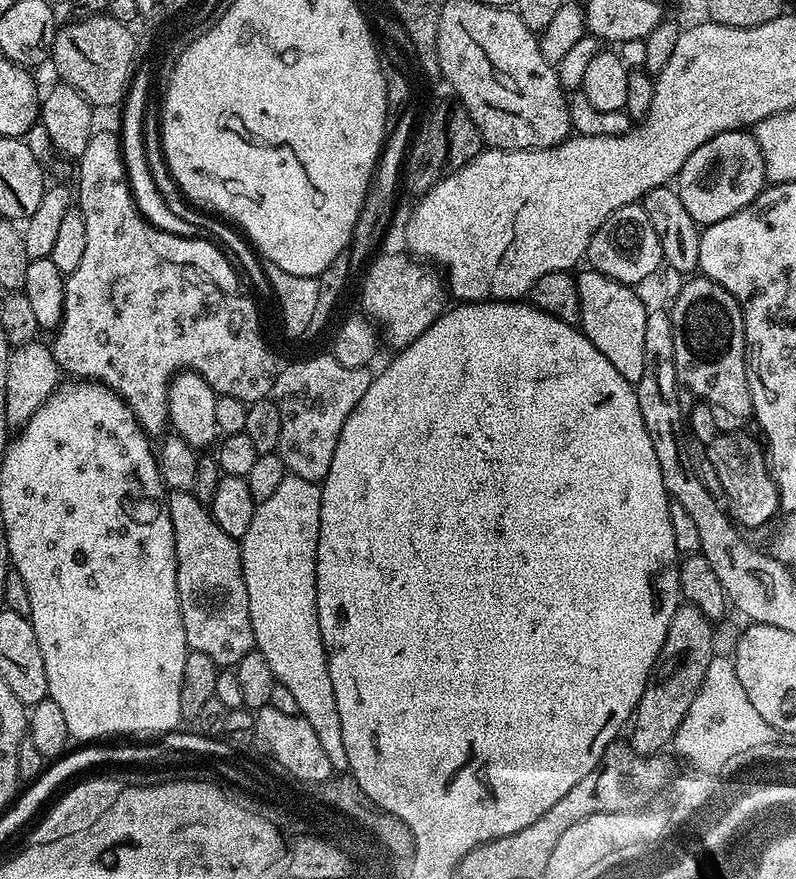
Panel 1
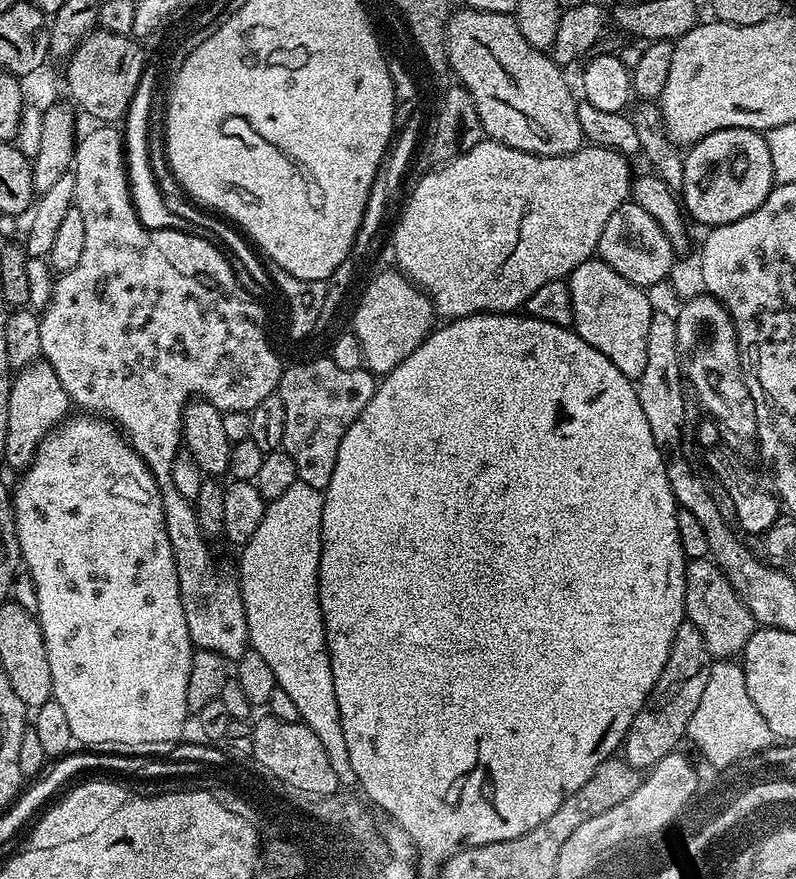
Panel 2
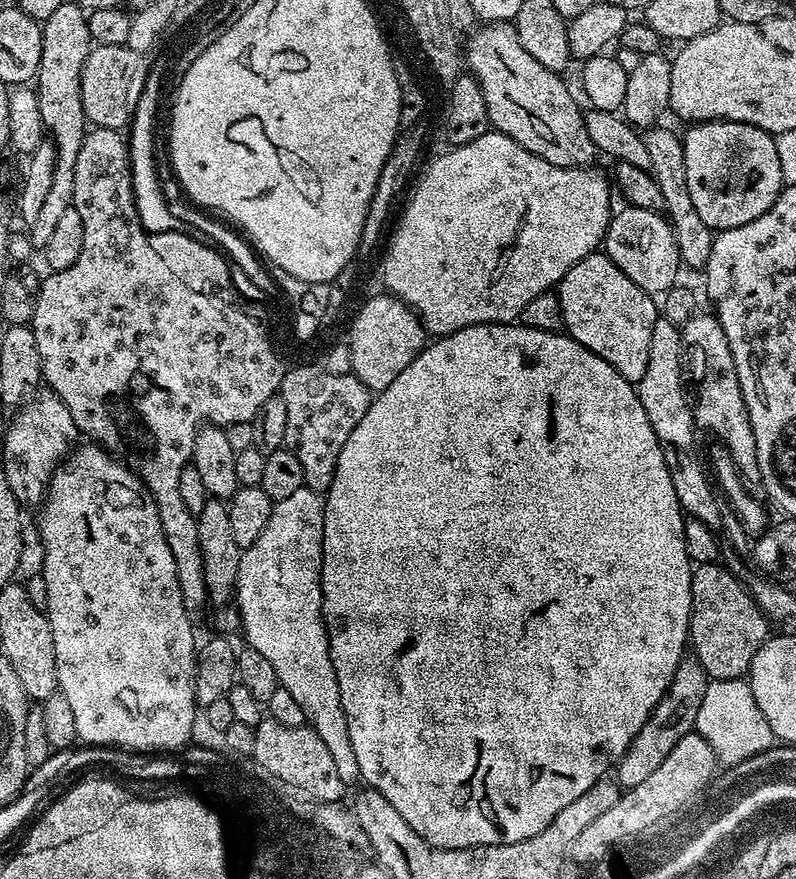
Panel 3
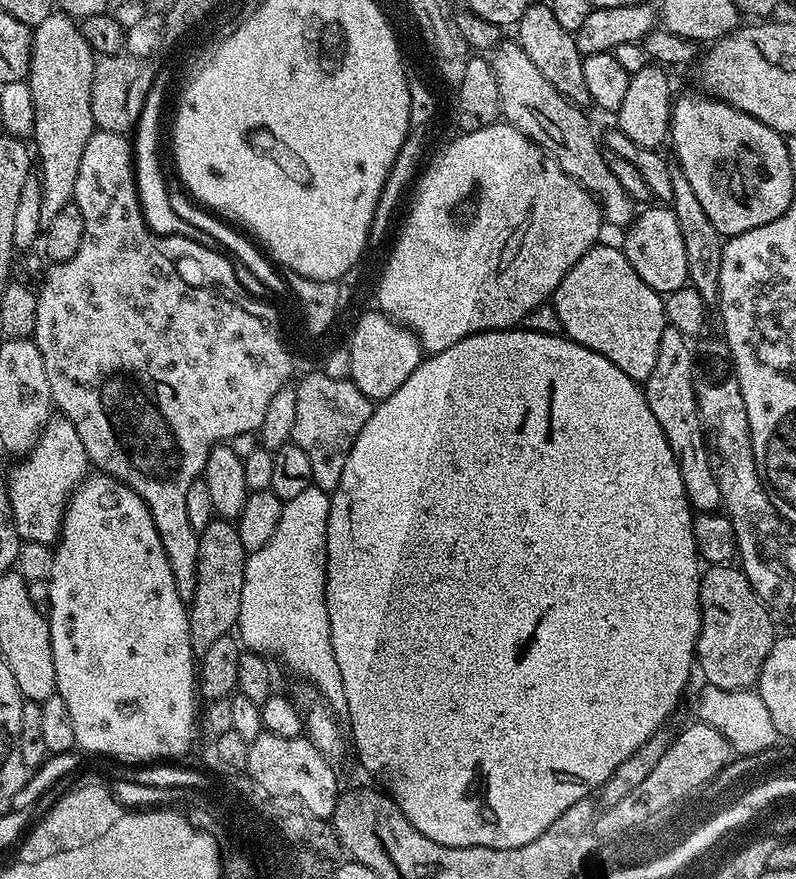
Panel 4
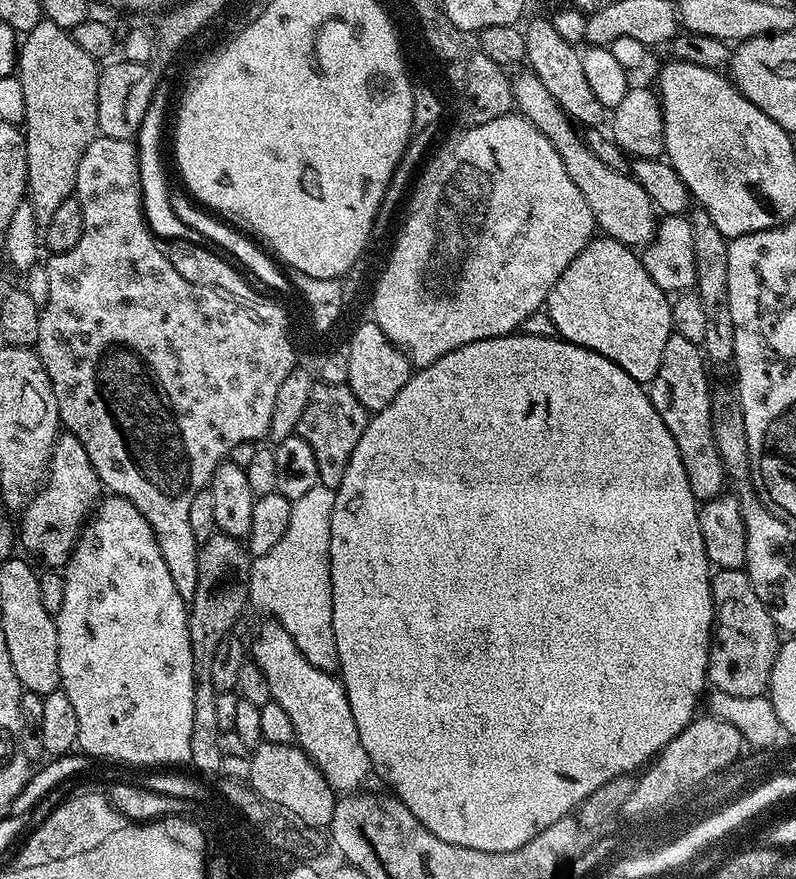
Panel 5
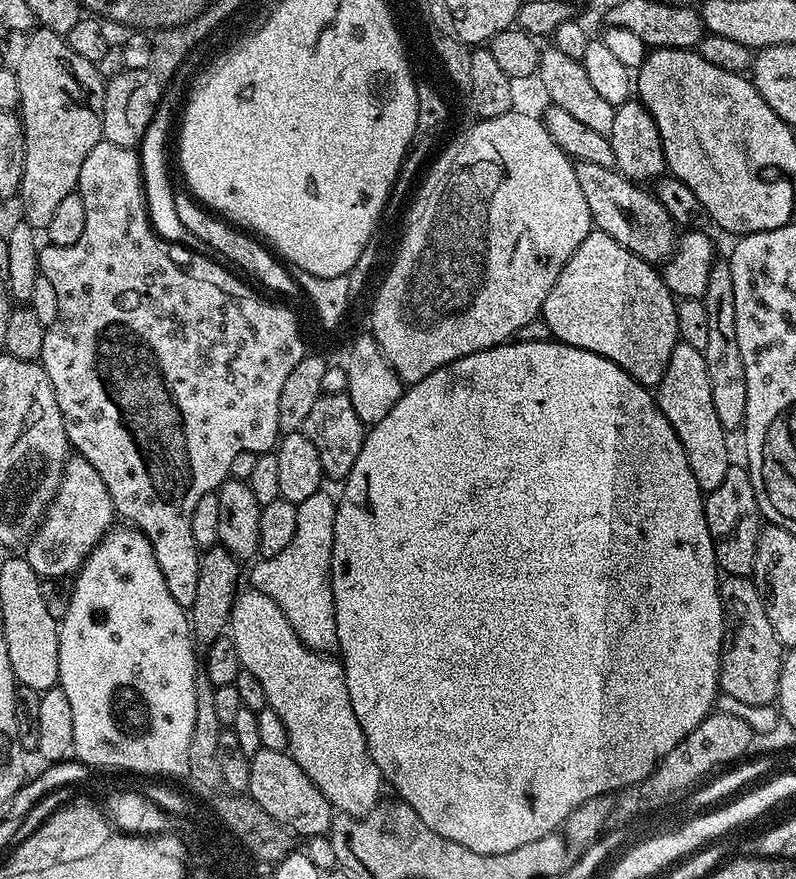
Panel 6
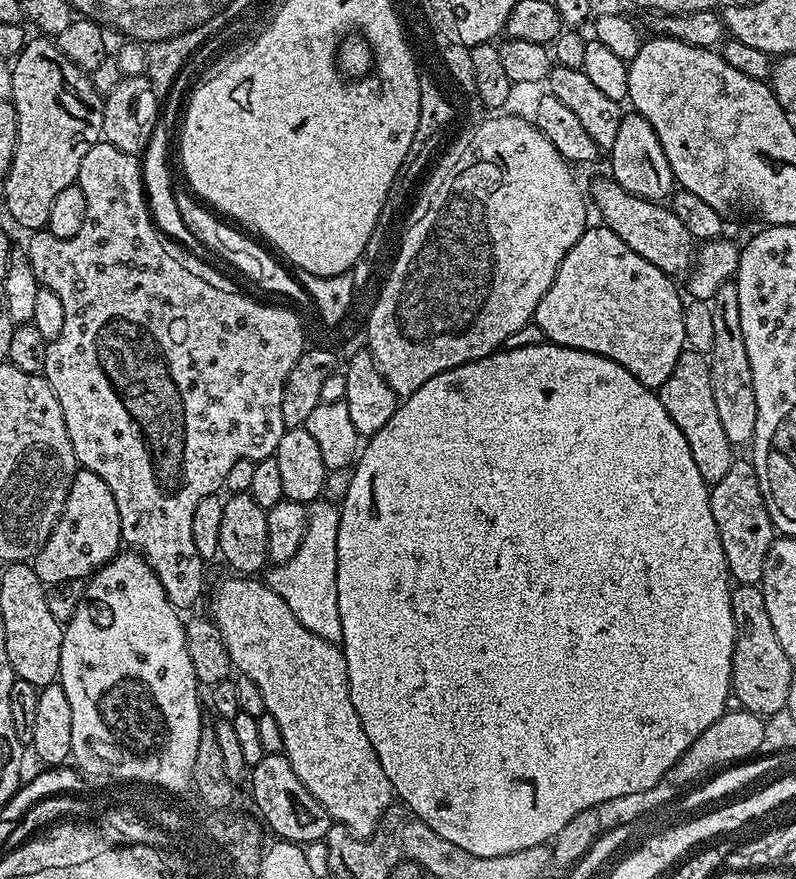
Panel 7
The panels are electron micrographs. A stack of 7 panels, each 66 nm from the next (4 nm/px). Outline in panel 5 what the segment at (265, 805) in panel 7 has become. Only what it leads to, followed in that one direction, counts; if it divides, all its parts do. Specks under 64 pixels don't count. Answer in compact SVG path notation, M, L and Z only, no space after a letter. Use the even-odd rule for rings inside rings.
M261 742L252 753L247 783L260 800L297 816L308 827L324 830L331 825L338 796L326 778L296 744L265 744Z

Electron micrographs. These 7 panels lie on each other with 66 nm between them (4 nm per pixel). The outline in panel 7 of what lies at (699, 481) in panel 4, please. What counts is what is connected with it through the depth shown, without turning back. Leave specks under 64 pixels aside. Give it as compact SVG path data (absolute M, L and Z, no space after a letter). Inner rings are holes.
M685 350L678 358L670 378L666 378L664 385L659 388L658 395L662 406L666 406L666 414L674 418L674 426L678 426L678 430L682 430L686 437L686 442L690 445L690 455L694 457L704 481L710 486L722 482L734 459L734 445L722 431L722 422L714 407L714 390L710 390L707 355Z

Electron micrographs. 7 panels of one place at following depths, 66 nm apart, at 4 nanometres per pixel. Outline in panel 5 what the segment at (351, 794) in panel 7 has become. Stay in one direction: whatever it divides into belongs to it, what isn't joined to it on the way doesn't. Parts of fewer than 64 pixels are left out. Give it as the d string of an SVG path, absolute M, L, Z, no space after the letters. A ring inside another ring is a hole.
M271 618L256 632L252 644L250 640L250 660L266 674L272 699L286 710L290 723L294 726L296 744L326 778L333 792L352 794L364 779L370 776L370 765L366 750L362 750L362 738L358 738L358 726L354 726L354 714L346 698L346 690L339 675L318 670L294 646L294 638L282 630L282 626Z

